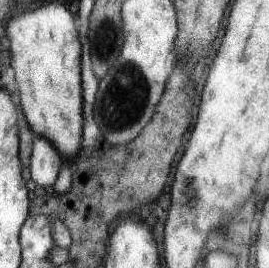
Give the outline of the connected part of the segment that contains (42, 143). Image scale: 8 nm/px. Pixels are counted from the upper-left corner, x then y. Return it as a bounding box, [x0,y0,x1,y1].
[29,135,61,193]

